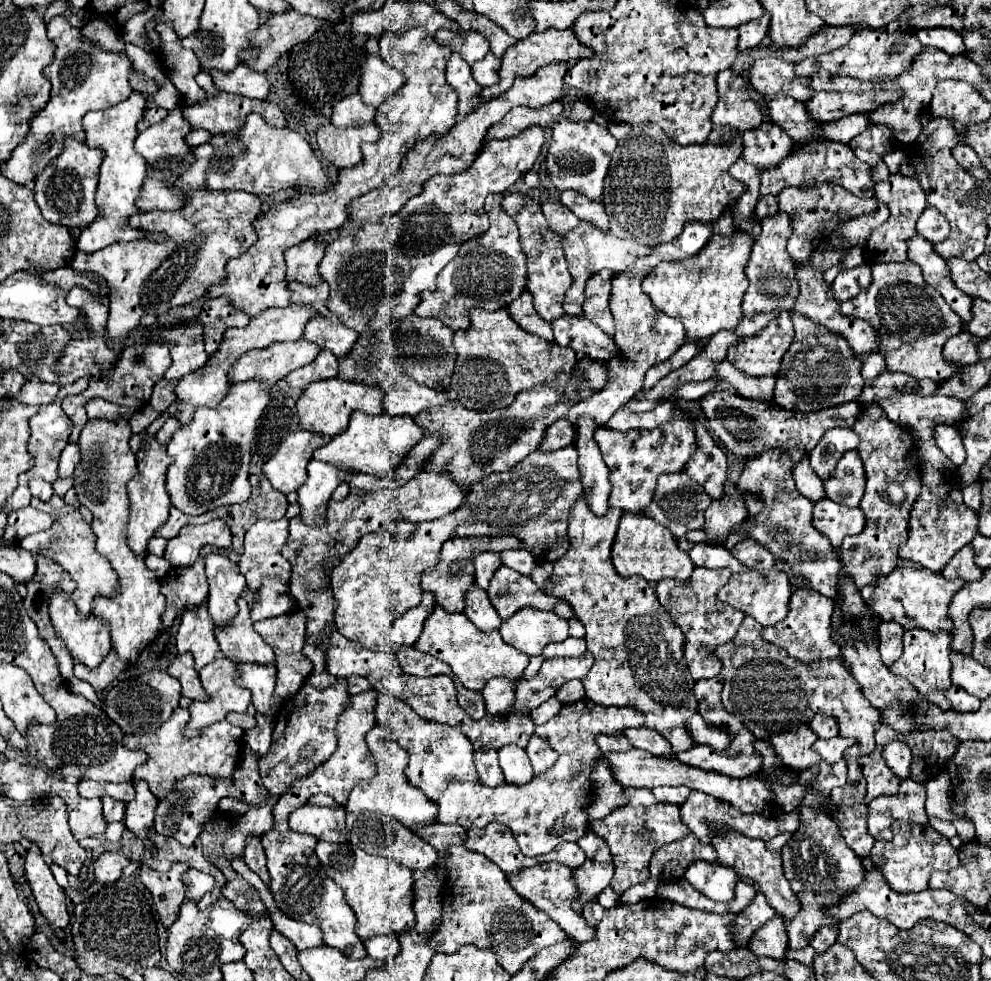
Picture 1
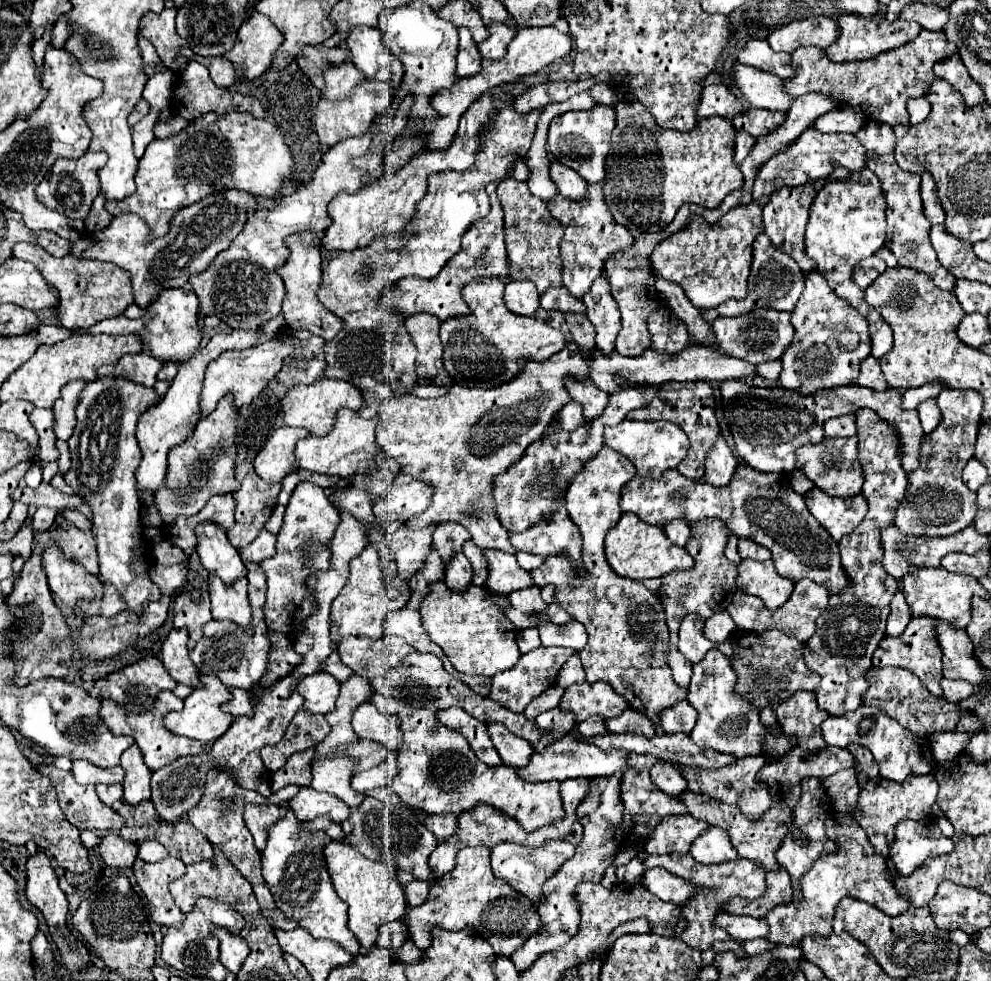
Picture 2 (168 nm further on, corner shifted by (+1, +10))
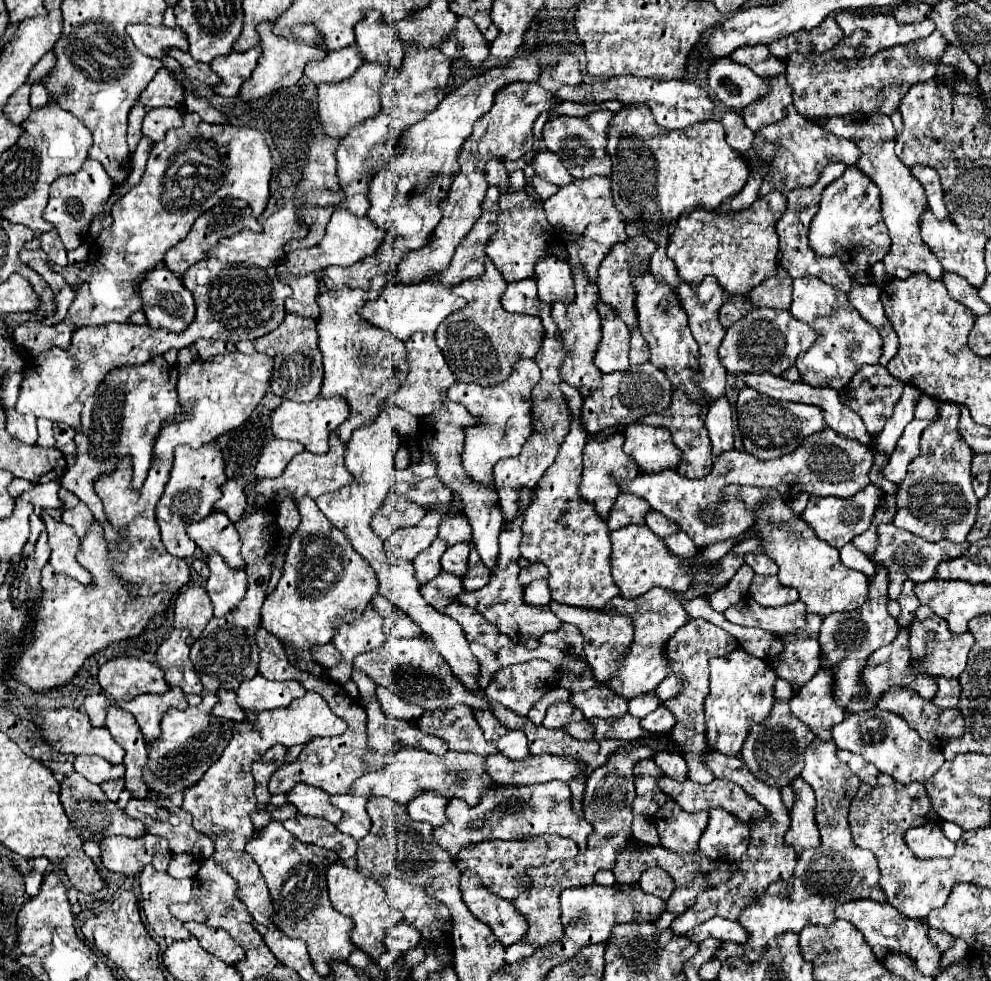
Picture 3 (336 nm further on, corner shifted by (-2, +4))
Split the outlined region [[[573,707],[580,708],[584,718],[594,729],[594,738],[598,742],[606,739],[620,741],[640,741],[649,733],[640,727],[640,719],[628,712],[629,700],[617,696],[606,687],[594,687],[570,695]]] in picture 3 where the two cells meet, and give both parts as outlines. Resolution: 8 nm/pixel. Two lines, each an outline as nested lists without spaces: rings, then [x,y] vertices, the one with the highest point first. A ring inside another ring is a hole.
[[[594,687],[586,691],[570,695],[573,707],[580,708],[586,720],[592,719],[620,719],[628,712],[629,700],[617,696],[606,687]]]
[[[629,712],[620,716],[620,719],[592,719],[589,721],[594,729],[594,738],[598,742],[606,739],[620,741],[640,741],[648,737],[649,733],[640,727],[640,719]]]

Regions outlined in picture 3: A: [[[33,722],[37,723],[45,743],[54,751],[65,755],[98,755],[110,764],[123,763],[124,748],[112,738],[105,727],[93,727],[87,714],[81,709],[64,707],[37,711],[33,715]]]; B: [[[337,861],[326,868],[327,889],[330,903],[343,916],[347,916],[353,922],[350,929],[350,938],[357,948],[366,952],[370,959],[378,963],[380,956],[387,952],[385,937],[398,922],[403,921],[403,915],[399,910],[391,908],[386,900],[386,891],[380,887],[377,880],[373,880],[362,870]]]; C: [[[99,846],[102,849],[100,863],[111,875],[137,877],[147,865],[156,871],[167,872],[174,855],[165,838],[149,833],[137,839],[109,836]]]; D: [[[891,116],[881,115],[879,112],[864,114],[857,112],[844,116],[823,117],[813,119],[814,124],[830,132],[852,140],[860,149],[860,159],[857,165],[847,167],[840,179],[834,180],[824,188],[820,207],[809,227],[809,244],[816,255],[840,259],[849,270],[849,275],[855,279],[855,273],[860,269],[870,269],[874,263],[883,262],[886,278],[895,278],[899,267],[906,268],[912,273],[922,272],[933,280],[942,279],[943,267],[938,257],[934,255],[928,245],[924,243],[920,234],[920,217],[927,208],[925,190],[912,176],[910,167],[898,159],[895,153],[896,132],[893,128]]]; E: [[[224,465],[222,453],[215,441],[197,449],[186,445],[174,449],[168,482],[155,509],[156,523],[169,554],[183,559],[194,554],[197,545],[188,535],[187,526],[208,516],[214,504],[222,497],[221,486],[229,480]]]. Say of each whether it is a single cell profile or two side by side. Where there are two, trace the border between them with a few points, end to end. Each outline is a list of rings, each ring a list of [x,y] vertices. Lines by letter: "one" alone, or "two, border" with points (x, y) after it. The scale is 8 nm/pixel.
A: one
B: one
C: one
D: two, border (855, 167), (875, 185), (879, 192), (880, 213), (890, 238), (888, 252), (881, 261)
E: one

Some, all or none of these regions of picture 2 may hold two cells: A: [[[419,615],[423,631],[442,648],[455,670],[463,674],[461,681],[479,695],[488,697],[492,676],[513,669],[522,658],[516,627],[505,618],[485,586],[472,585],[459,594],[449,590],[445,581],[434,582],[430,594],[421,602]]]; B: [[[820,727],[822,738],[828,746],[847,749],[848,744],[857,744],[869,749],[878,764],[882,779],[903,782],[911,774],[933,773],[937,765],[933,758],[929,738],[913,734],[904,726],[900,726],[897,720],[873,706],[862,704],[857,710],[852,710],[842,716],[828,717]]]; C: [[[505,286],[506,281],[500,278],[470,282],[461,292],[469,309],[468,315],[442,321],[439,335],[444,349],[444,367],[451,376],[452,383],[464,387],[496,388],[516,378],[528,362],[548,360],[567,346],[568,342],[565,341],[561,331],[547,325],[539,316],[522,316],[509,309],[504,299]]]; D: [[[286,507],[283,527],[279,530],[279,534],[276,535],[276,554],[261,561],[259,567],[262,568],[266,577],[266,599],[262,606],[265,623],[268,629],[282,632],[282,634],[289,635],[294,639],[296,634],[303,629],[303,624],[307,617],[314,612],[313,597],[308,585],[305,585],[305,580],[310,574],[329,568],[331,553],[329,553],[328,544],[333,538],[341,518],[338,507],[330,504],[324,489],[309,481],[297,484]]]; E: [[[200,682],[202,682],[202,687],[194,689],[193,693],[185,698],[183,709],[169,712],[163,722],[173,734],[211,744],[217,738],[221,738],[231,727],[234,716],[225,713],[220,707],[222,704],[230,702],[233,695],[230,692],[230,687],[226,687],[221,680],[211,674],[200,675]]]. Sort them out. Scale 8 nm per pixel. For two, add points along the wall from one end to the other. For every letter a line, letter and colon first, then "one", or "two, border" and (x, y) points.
A: two, border (463, 674), (480, 674), (490, 678)
B: one
C: one
D: one
E: one

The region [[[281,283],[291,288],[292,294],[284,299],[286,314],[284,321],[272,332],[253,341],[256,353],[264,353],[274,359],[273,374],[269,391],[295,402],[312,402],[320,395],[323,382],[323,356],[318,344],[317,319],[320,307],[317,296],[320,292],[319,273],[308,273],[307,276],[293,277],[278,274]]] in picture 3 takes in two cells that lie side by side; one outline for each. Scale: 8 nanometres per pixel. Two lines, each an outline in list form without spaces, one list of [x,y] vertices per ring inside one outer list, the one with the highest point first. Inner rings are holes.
[[[308,273],[307,276],[293,277],[278,274],[281,283],[291,288],[292,294],[284,299],[286,313],[319,319],[320,307],[317,296],[320,292],[319,273]]]
[[[286,313],[284,321],[272,332],[260,336],[253,341],[256,353],[264,353],[272,356],[274,359],[273,374],[270,380],[269,391],[283,398],[284,400],[292,400],[295,402],[312,402],[320,395],[323,382],[323,356],[318,344],[317,319],[307,316]]]

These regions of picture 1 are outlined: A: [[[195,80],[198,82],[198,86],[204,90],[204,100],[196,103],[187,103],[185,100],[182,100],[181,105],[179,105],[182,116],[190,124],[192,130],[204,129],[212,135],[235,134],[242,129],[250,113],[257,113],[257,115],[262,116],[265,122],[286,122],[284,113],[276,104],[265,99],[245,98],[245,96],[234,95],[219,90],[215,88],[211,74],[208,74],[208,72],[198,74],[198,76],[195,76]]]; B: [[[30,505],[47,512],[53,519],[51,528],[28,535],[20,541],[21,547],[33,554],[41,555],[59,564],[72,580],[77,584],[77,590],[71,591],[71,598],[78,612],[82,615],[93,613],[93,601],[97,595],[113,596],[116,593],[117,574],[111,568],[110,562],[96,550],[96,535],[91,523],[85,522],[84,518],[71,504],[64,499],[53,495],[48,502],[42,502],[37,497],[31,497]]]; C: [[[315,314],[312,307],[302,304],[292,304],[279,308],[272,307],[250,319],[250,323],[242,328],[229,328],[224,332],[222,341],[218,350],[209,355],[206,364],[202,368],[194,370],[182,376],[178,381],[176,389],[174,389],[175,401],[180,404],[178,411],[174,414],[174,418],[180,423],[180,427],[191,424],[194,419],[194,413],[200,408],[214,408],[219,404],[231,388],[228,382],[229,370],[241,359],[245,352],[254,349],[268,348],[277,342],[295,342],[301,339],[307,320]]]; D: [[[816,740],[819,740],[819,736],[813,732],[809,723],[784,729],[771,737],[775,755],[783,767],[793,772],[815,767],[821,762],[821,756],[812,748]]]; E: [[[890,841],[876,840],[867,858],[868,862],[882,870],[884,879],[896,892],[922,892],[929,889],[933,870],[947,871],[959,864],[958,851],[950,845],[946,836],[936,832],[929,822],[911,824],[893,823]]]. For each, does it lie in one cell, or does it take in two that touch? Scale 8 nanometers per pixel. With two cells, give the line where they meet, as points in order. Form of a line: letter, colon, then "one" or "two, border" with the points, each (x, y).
A: one
B: one
C: one
D: one
E: one

